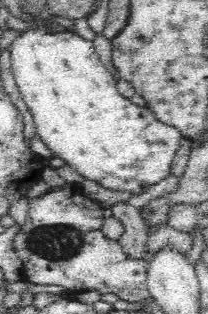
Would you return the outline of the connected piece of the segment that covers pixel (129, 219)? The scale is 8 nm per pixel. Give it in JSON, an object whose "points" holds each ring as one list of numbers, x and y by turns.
{"points":[[118,202,111,206,112,214,120,220,124,233,119,238,120,246,130,260,143,260,148,240,147,228,139,217,139,208,128,202]]}

